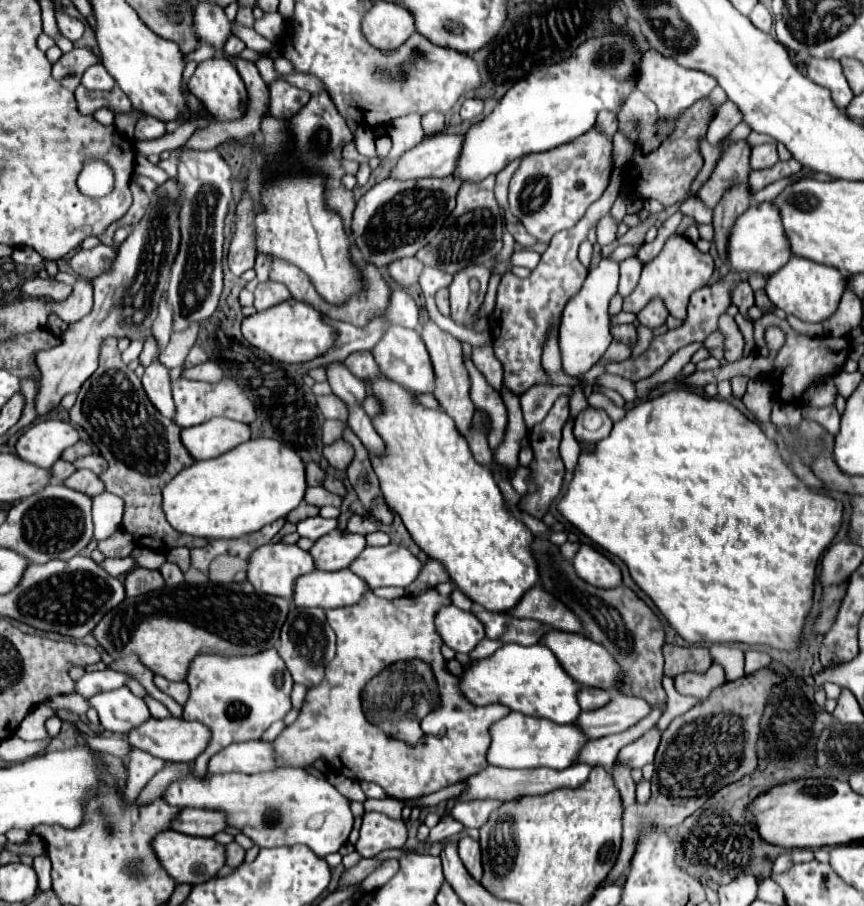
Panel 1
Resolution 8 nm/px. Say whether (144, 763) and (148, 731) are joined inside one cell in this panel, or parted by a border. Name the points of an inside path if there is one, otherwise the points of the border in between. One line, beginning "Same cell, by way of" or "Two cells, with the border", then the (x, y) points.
Two cells, with the border (132, 747), (139, 748), (139, 750), (148, 752), (157, 758), (162, 758), (168, 763)

